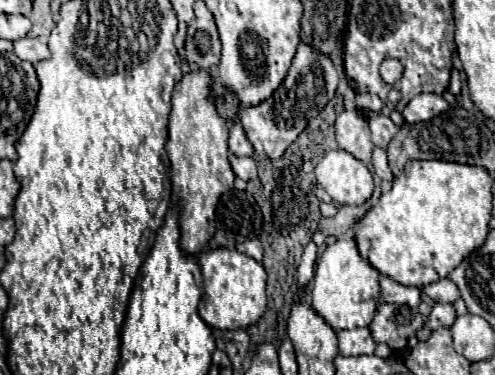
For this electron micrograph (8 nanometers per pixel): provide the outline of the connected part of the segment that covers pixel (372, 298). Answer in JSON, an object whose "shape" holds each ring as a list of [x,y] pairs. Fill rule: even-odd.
{"shape":[[[355,238],[337,240],[335,244],[325,248],[325,252],[321,254],[317,262],[313,290],[311,290],[311,304],[335,330],[367,326],[373,320],[373,314],[379,306],[379,298],[381,298],[379,280],[381,278],[383,276],[379,274],[379,270],[375,270],[359,254]]]}

